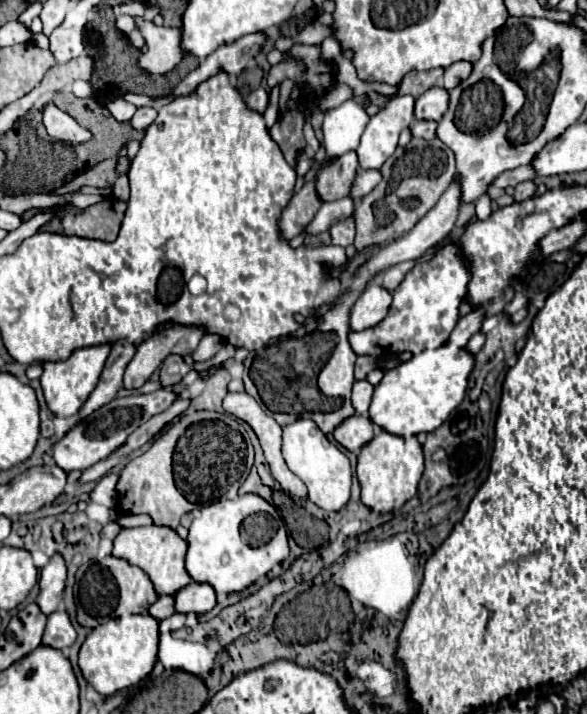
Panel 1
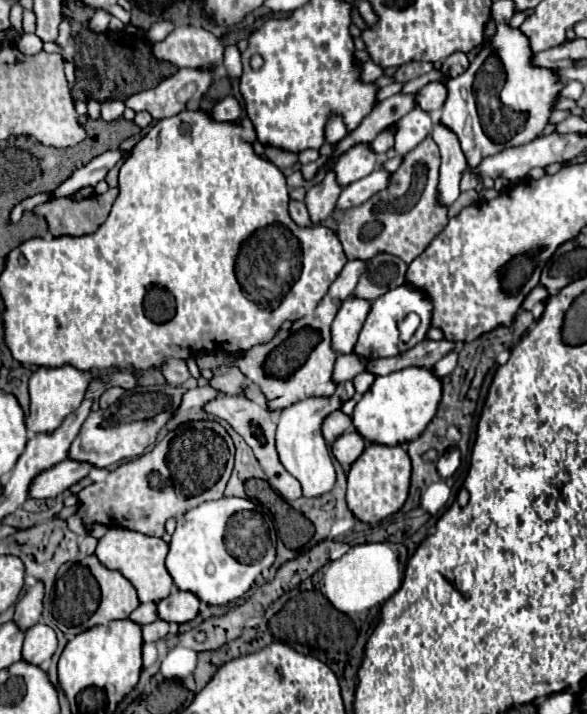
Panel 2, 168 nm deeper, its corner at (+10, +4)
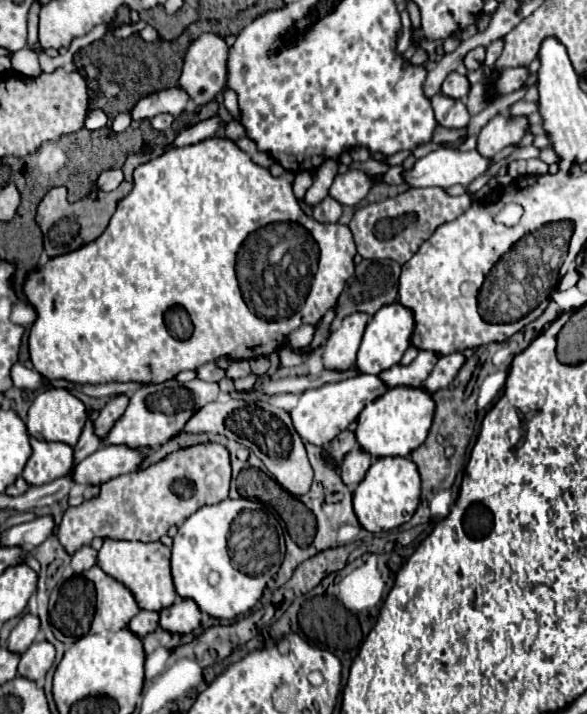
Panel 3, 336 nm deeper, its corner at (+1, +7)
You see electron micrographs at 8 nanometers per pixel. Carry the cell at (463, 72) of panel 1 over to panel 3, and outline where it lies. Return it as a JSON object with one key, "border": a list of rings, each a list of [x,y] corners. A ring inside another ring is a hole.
{"border":[[[476,47],[476,49],[472,49],[472,51],[464,57],[464,67],[466,67],[468,71],[474,71],[474,69],[482,67],[482,63],[484,63],[484,55],[486,55],[486,49],[484,49],[484,47]]]}

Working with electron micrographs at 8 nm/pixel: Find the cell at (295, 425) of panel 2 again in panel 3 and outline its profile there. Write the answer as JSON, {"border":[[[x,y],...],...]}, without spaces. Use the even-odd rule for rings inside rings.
{"border":[[[354,375],[336,383],[326,383],[318,389],[308,389],[300,395],[298,405],[290,411],[292,421],[296,431],[302,435],[304,441],[314,443],[318,447],[328,445],[338,433],[342,433],[352,421],[356,421],[356,417],[360,415],[360,411],[364,409],[364,405],[368,401],[374,401],[378,397],[382,397],[388,391],[388,387],[384,385],[384,381],[378,375]]]}

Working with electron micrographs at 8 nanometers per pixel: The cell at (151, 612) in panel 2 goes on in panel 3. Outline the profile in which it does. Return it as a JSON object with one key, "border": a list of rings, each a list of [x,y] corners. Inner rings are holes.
{"border":[[[140,611],[130,623],[128,623],[128,629],[138,635],[140,639],[146,637],[148,633],[156,631],[158,629],[158,613],[156,611]]]}

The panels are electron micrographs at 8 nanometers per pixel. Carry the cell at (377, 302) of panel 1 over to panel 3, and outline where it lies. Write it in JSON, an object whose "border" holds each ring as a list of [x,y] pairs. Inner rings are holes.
{"border":[[[354,313],[354,315],[348,315],[338,327],[334,327],[322,355],[322,363],[326,369],[348,371],[354,367],[358,345],[366,323],[368,323],[368,315]]]}

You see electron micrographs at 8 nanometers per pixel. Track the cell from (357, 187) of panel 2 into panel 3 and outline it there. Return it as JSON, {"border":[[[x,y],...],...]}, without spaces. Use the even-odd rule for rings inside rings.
{"border":[[[438,149],[418,159],[404,179],[412,187],[452,187],[456,183],[468,187],[476,177],[486,173],[490,159],[482,159],[478,151]]]}

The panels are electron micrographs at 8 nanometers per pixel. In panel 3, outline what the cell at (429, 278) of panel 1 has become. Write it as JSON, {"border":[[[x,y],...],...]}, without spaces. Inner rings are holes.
{"border":[[[392,303],[390,307],[382,307],[382,311],[378,311],[366,325],[360,349],[358,349],[358,361],[356,361],[356,369],[360,373],[382,373],[386,369],[390,369],[392,365],[398,365],[404,351],[410,345],[410,331],[414,329],[414,317],[410,315],[410,309],[402,307],[400,303]]]}

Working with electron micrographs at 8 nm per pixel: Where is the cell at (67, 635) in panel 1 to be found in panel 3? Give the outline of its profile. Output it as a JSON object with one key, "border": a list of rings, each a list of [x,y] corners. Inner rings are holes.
{"border":[[[48,641],[32,643],[30,649],[20,657],[18,675],[26,677],[30,681],[42,681],[54,663],[54,655],[56,655],[56,651]]]}

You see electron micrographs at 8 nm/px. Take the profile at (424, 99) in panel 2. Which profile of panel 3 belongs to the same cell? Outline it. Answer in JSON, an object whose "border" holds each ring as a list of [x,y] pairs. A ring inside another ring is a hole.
{"border":[[[458,71],[450,73],[442,85],[442,93],[450,95],[452,99],[462,99],[468,95],[468,91],[470,91],[470,81],[464,73],[458,73]]]}

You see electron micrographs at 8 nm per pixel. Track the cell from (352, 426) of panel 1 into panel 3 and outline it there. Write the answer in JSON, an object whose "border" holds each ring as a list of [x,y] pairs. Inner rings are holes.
{"border":[[[356,447],[354,451],[350,451],[350,455],[346,455],[346,459],[342,461],[342,481],[354,489],[366,475],[366,471],[372,465],[372,457],[368,453],[364,453],[360,447]]]}

